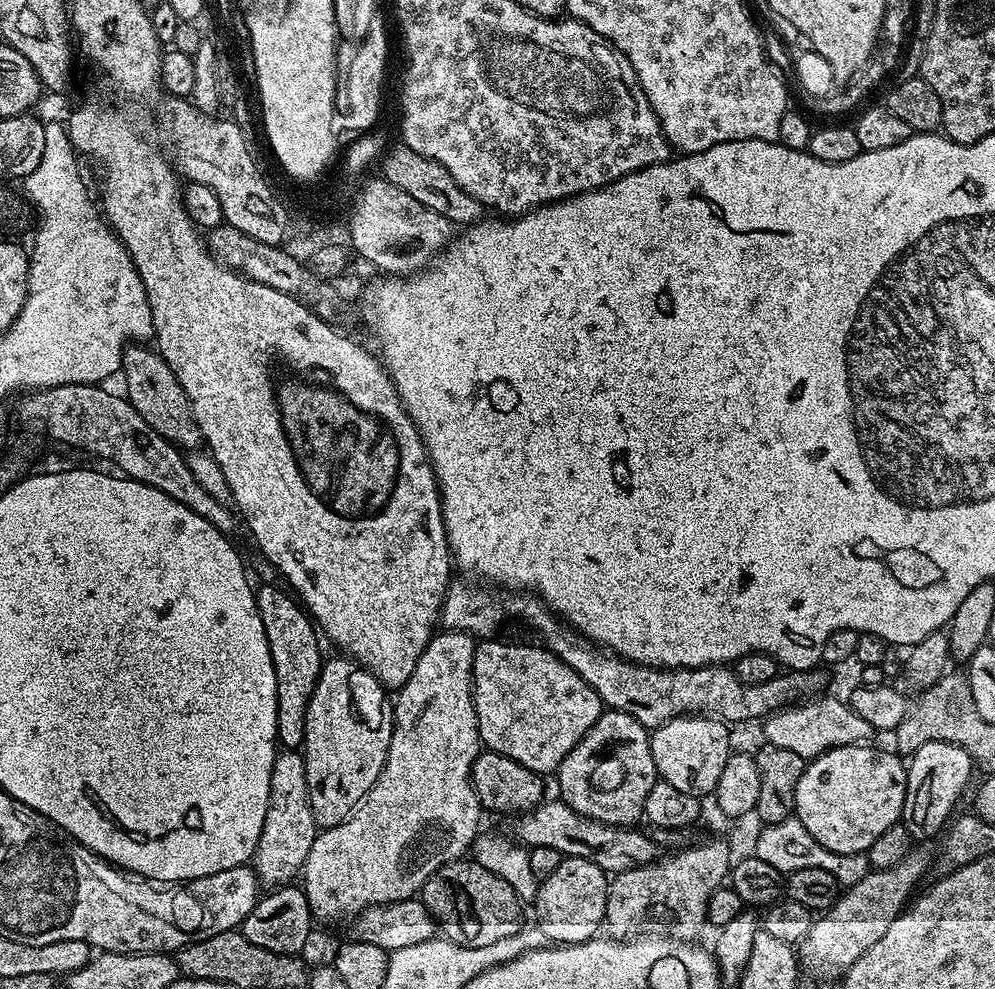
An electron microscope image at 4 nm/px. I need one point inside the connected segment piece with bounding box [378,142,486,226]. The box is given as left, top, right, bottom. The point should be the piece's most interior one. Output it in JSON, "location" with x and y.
{"location":[429,181]}

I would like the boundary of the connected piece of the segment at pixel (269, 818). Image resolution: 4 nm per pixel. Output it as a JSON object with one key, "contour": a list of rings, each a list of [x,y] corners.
{"contour":[[[296,750],[277,751],[274,770],[270,774],[270,802],[266,810],[266,822],[262,822],[262,834],[258,838],[254,857],[254,871],[261,885],[284,886],[295,881],[292,879],[301,875],[317,831],[318,825],[310,810],[304,757]]]}

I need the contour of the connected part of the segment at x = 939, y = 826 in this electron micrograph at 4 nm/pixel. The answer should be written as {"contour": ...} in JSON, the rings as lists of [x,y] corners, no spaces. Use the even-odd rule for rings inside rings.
{"contour":[[[926,742],[907,761],[906,767],[908,781],[902,822],[913,841],[928,842],[924,840],[931,836],[939,837],[953,819],[952,811],[955,810],[960,795],[968,788],[968,779],[974,773],[974,765],[970,754],[966,754],[962,746],[954,746],[950,742]]]}

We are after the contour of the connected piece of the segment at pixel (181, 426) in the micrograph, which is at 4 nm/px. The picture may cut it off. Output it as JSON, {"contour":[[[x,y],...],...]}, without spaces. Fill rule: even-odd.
{"contour":[[[148,346],[125,348],[123,376],[126,398],[134,406],[134,410],[138,410],[142,418],[146,418],[146,426],[158,430],[162,438],[166,438],[181,450],[196,450],[201,447],[200,427],[194,418],[190,398],[186,398],[186,390],[182,390],[174,370],[170,370],[170,366],[160,357],[159,352]]]}

